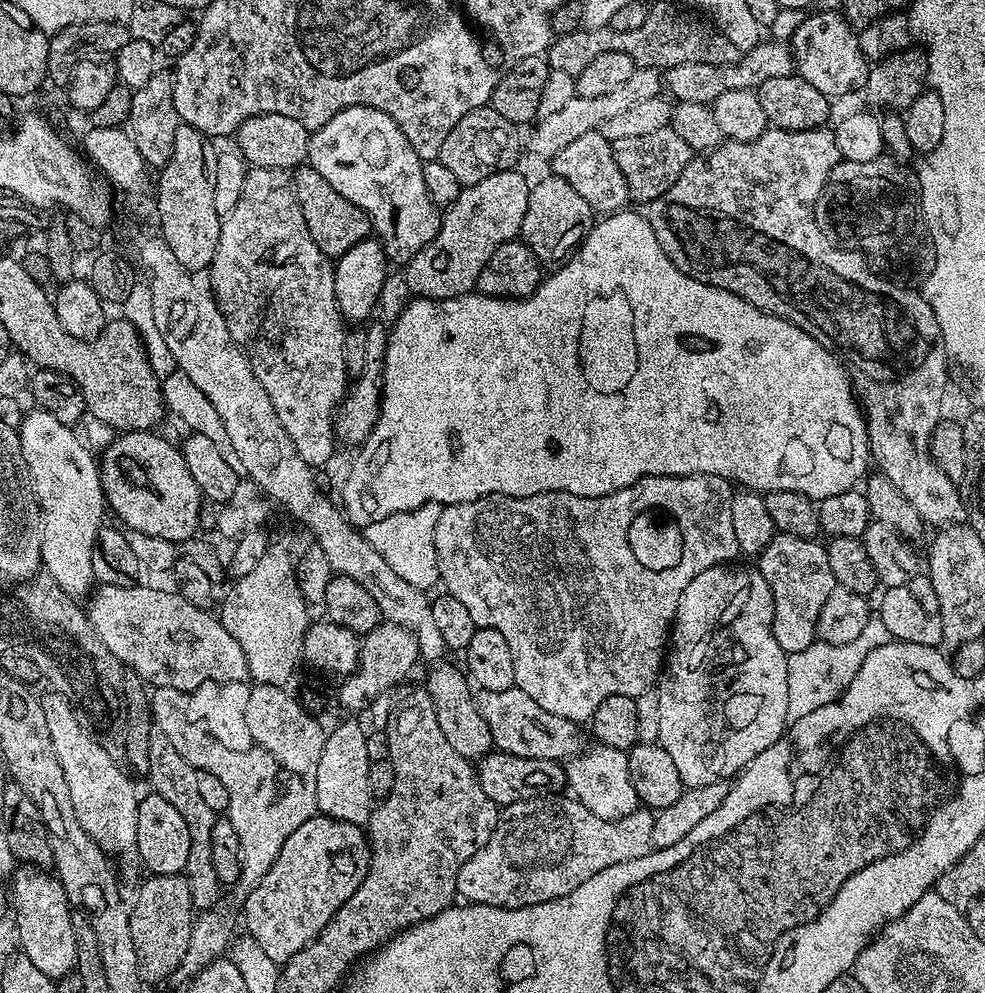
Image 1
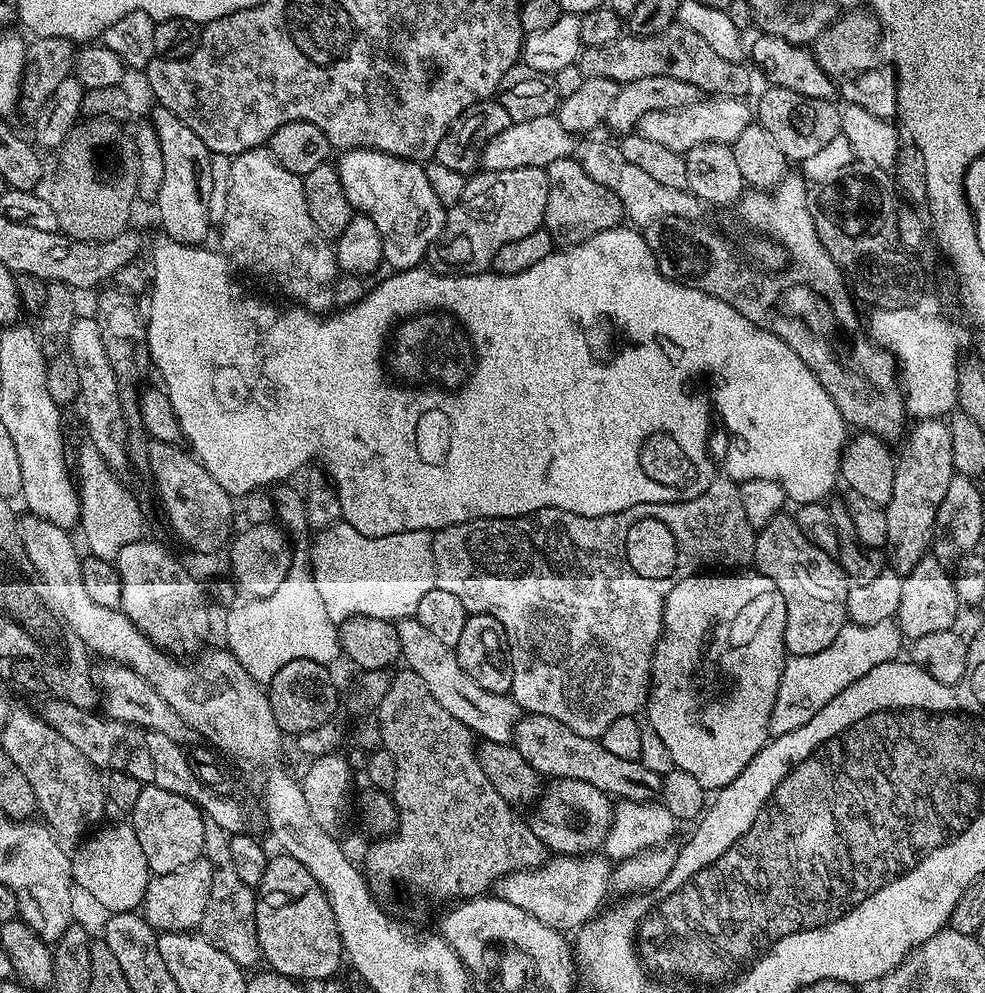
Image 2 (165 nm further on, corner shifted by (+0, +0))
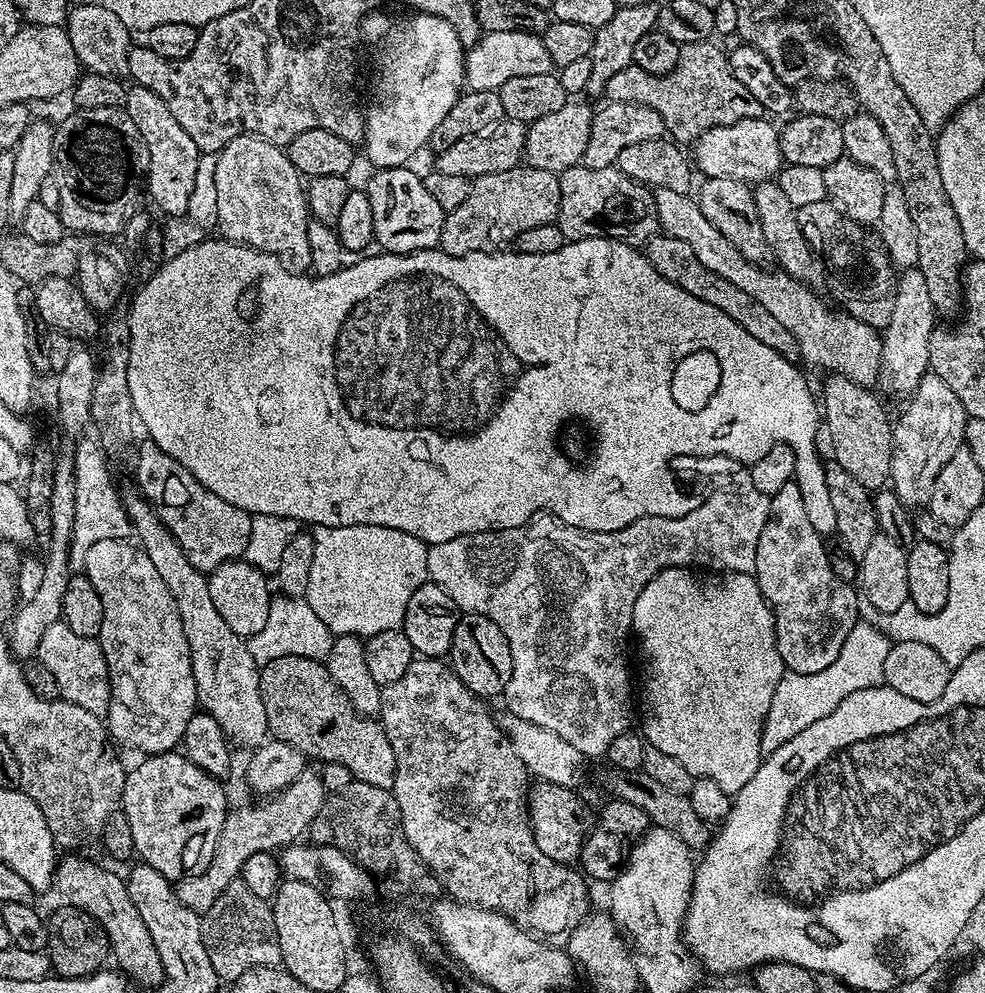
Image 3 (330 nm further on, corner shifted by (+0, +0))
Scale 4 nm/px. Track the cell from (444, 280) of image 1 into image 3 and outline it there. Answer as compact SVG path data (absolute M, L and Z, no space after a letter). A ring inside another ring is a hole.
M517 166L498 174L482 174L472 180L472 189L458 210L444 217L439 251L451 256L507 249L518 234L533 226L555 224L560 209L560 177L550 170Z

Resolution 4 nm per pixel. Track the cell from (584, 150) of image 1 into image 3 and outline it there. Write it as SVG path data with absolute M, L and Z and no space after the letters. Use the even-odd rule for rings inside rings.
M661 188L655 189L654 195L661 229L667 235L678 238L678 242L686 242L686 246L694 250L694 258L698 258L698 262L702 262L706 270L714 270L714 274L718 274L725 285L742 290L751 300L766 306L773 321L794 334L800 347L801 361L828 368L824 370L850 378L863 388L872 388L875 380L881 379L880 351L883 342L877 329L866 326L866 322L858 322L858 318L843 310L831 312L824 305L825 297L816 293L819 291L800 284L790 278L790 274L781 270L767 272L759 263L748 261L710 224L706 214L702 214L699 203L691 195Z

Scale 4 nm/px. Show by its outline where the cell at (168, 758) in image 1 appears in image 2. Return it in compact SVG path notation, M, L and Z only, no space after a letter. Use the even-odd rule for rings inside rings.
M205 819L203 859L212 863L212 881L210 882L210 902L206 902L206 914L202 918L199 931L226 958L234 958L234 962L241 968L251 969L251 964L260 964L260 946L258 944L258 930L256 929L256 892L238 878L238 870L234 866L234 857L230 855L232 837L222 826Z

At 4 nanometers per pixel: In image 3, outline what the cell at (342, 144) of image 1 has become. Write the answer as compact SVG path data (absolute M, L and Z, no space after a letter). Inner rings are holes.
M411 167L403 168L381 168L373 171L372 181L366 185L366 191L370 198L370 211L374 214L374 234L381 243L383 251L397 252L398 254L410 254L411 252L421 252L427 248L436 248L440 242L442 226L444 225L445 212L438 202L434 202L434 197L426 191L426 186L418 171L411 172Z

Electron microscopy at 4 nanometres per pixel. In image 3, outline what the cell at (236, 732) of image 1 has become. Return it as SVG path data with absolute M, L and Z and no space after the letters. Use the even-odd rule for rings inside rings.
M57 622L42 634L38 659L50 669L50 674L54 674L63 699L74 706L82 706L82 710L90 710L95 716L103 717L107 713L112 695L108 685L108 667L99 639L74 634L70 626Z

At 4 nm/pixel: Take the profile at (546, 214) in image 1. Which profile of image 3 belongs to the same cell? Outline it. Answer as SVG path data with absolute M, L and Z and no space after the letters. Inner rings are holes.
M577 166L559 173L560 209L556 225L568 242L603 242L614 240L640 250L650 238L661 235L660 219L653 189L638 184L613 166L594 170Z

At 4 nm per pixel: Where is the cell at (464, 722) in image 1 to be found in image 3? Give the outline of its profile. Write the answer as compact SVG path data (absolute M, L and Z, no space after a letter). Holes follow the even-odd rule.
M536 782L531 785L526 796L528 820L532 824L534 842L538 842L538 850L542 850L546 858L554 858L554 862L569 866L579 861L584 841L594 828L594 812L584 805L584 800L578 793L579 791L566 786Z

